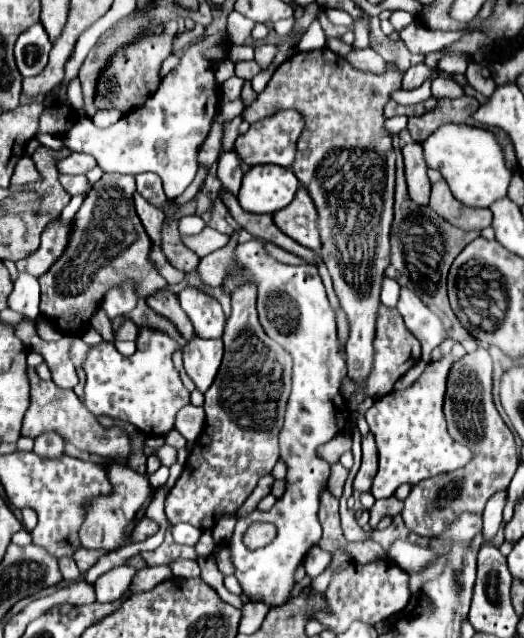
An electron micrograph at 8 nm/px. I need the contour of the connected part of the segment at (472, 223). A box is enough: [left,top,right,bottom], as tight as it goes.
[429,178,491,230]

